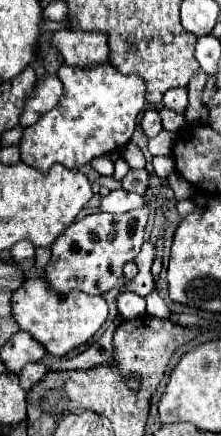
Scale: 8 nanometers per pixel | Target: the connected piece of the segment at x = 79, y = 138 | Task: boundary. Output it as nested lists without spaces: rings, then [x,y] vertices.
[[[62,64],[58,78],[64,82],[66,94],[62,102],[46,112],[34,126],[28,126],[20,142],[22,162],[46,172],[52,164],[60,162],[66,168],[78,168],[92,158],[128,144],[140,112],[146,108],[146,86],[136,76],[124,76],[114,66],[102,64],[90,70],[78,70]]]

